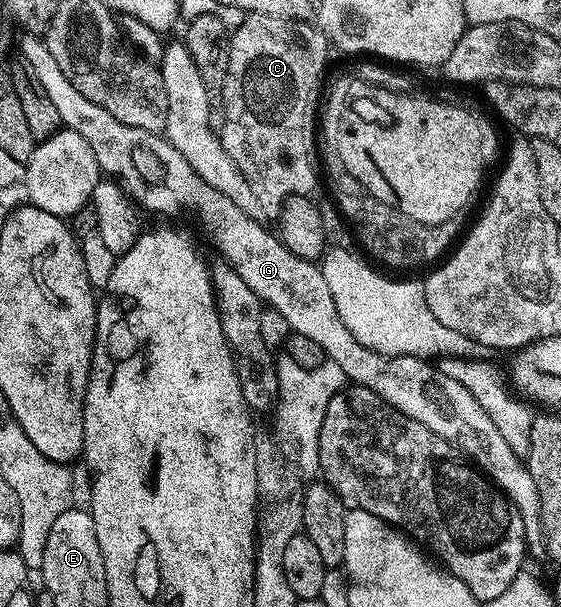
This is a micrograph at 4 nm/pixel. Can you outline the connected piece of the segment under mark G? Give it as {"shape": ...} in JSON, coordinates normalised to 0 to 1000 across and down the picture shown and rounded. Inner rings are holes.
{"shape":[[[52,54],[37,61],[41,64],[32,71],[37,102],[52,110],[64,133],[71,133],[78,153],[86,153],[100,186],[107,186],[109,208],[132,214],[155,232],[182,285],[205,297],[226,321],[248,336],[253,333],[267,348],[346,341],[348,351],[364,366],[374,367],[390,414],[410,432],[405,433],[408,445],[421,448],[476,507],[499,516],[499,522],[513,529],[522,550],[563,562],[579,590],[606,601],[629,636],[663,641],[663,647],[695,671],[734,687],[734,694],[749,694],[756,707],[770,707],[777,720],[791,720],[791,727],[843,759],[852,774],[909,820],[913,832],[920,832],[927,858],[934,858],[943,913],[968,913],[963,812],[955,806],[955,792],[948,792],[939,758],[913,746],[913,733],[898,727],[877,687],[863,680],[856,661],[848,661],[848,654],[841,654],[820,628],[799,621],[775,603],[772,606],[772,600],[758,590],[692,586],[665,580],[635,562],[601,519],[592,481],[565,432],[528,423],[528,417],[506,405],[483,376],[480,381],[472,374],[472,366],[458,367],[462,362],[455,356],[440,354],[410,326],[399,325],[392,311],[378,311],[378,305],[371,305],[364,292],[357,292],[357,285],[349,285],[349,278],[342,278],[342,272],[335,272],[335,265],[328,265],[319,249],[287,221],[221,206],[221,199],[207,199],[193,180],[178,180],[178,173],[157,166],[157,160],[150,160],[150,153],[143,153],[143,147],[114,127],[114,114],[100,107],[100,94],[86,87],[80,63]]]}

